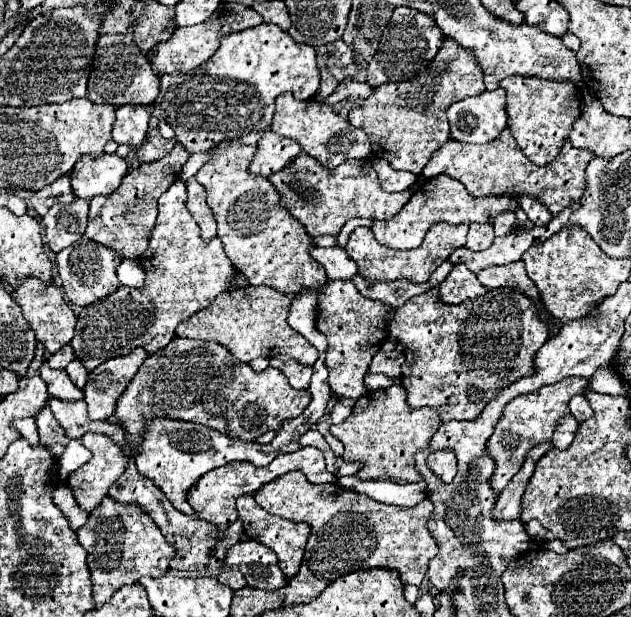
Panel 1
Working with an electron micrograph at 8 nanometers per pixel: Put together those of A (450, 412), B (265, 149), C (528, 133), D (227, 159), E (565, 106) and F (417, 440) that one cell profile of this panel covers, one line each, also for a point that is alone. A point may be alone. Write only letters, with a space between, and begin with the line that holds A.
A
B
C E
D
F

